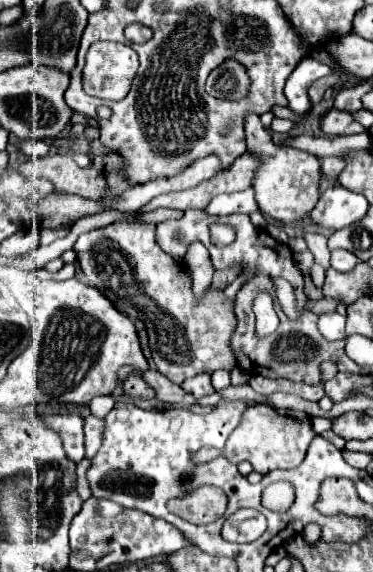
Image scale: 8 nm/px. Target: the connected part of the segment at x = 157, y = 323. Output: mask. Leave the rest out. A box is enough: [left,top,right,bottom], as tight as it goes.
[74,223,236,383]

